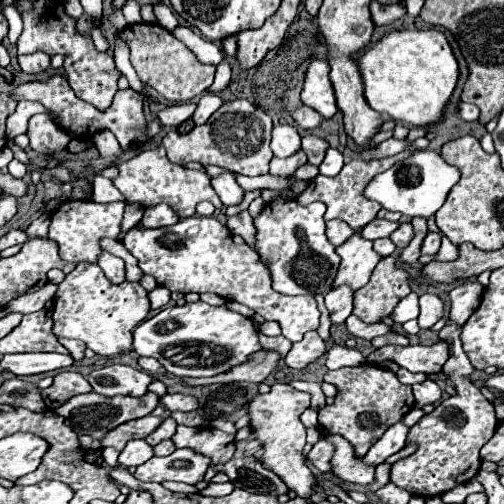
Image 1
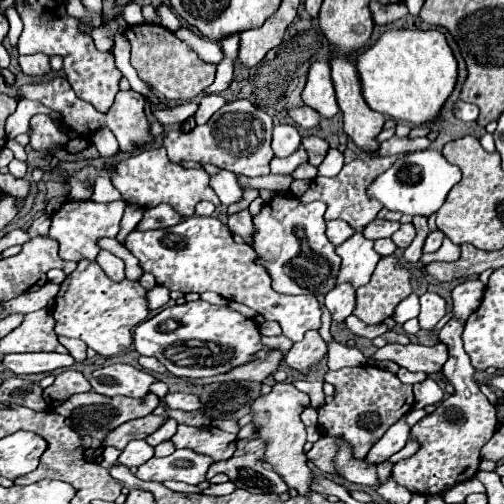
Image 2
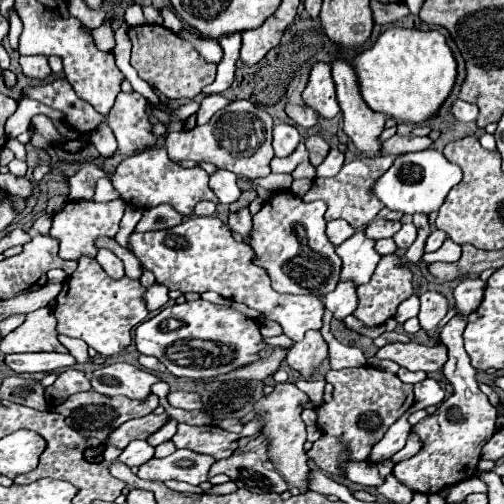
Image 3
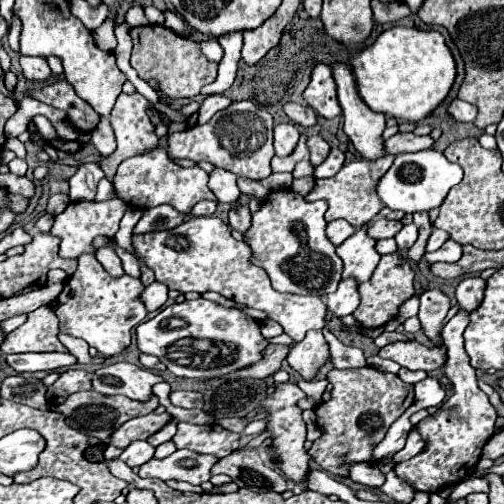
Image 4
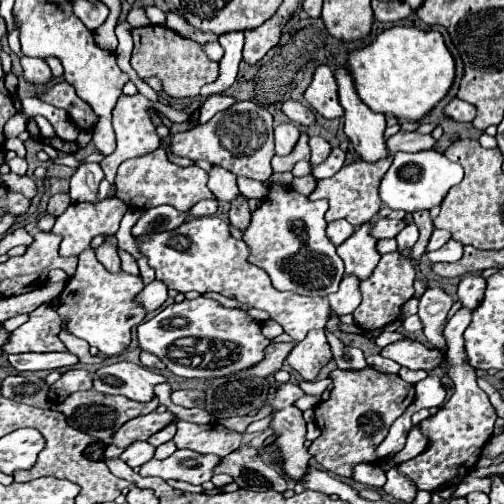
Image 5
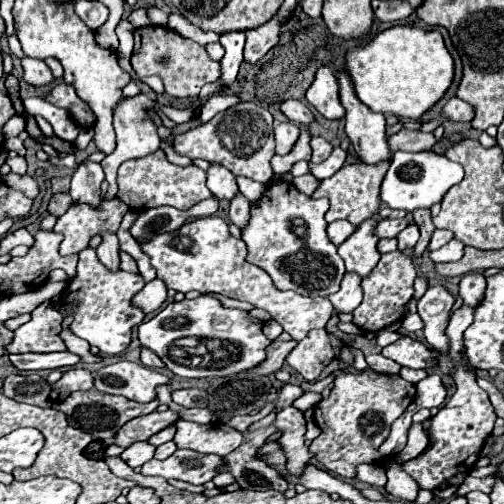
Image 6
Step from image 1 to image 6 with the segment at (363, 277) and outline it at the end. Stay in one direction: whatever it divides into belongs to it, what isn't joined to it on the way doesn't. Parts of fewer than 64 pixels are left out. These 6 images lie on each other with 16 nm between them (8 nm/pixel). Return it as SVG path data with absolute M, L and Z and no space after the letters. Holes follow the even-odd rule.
M374 218L370 222L360 224L360 228L356 228L356 232L344 244L338 246L338 254L346 264L346 272L354 272L360 278L368 278L380 260L380 252L376 250L378 238L372 236L374 224Z

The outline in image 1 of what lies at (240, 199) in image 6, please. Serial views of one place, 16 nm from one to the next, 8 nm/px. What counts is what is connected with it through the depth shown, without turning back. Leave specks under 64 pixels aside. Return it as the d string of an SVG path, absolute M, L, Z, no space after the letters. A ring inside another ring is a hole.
M244 210L244 212L240 212L240 214L232 216L232 218L228 218L226 226L228 226L228 230L232 234L240 234L246 240L246 244L256 250L256 230L254 230L254 220L248 214L248 210Z

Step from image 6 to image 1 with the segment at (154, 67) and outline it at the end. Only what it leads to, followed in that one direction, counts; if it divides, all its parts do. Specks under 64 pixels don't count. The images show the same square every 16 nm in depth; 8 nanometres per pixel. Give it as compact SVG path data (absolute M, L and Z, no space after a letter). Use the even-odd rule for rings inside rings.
M148 22L130 24L124 30L116 32L116 38L120 38L130 48L130 62L138 78L146 86L154 88L162 98L170 102L188 102L212 86L216 68L200 64L196 56L162 26Z

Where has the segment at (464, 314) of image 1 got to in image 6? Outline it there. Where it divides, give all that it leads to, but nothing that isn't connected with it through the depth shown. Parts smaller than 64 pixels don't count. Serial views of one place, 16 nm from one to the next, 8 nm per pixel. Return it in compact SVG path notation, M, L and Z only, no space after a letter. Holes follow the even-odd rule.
M476 272L476 274L466 274L460 280L460 288L458 288L458 298L462 298L462 302L470 308L476 308L480 304L480 300L484 298L484 290L486 290L486 278Z

